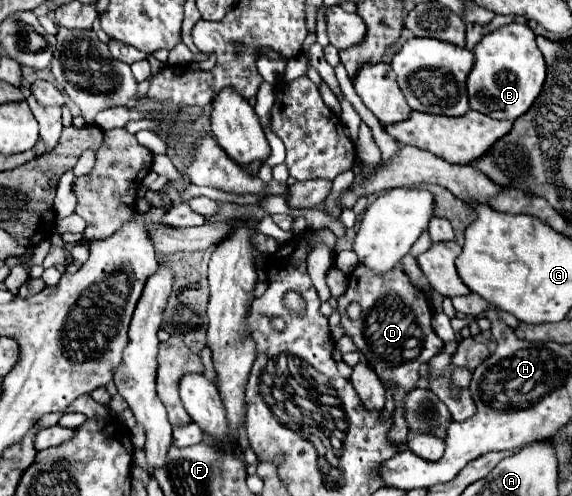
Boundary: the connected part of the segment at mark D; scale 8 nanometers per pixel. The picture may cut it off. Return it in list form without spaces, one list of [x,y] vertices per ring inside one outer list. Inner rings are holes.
[[[357,266],[349,274],[349,286],[345,294],[337,298],[337,312],[341,316],[341,326],[345,330],[345,336],[353,340],[353,344],[373,366],[377,376],[385,384],[393,386],[395,412],[393,412],[393,426],[387,436],[397,444],[405,442],[409,434],[409,426],[405,420],[405,398],[409,396],[409,392],[417,388],[419,368],[443,350],[443,340],[431,328],[433,312],[427,304],[425,294],[409,282],[409,276],[403,270],[395,268],[385,276],[377,276],[373,274],[373,270]],[[349,302],[359,302],[363,308],[361,318],[355,322],[345,316],[345,308]]]

